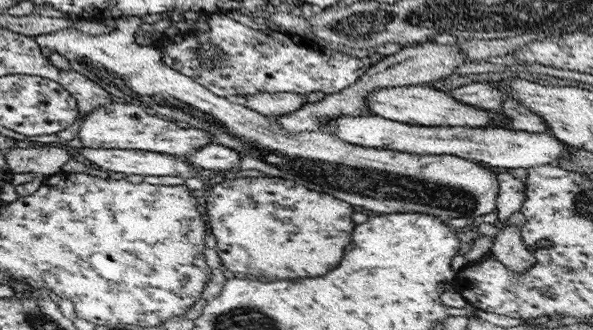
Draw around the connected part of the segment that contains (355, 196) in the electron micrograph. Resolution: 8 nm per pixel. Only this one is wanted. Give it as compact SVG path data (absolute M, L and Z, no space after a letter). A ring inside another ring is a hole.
M119 16L110 20L114 30L106 34L90 36L69 26L52 34L34 36L32 40L38 44L39 48L45 47L50 52L57 52L68 61L72 70L79 72L112 96L122 98L128 104L136 105L141 109L152 108L154 116L169 119L175 123L186 122L192 128L209 132L211 143L231 148L240 157L240 164L234 170L258 170L267 177L289 180L308 190L322 192L352 206L360 206L375 212L376 215L421 212L443 221L450 218L471 218L477 221L482 215L494 210L497 181L494 173L489 169L459 156L417 155L356 146L322 131L286 132L273 121L273 117L265 117L254 112L241 104L239 100L216 96L191 78L171 70L161 61L160 47L135 44L133 34L141 24L140 20L142 18L137 16Z

